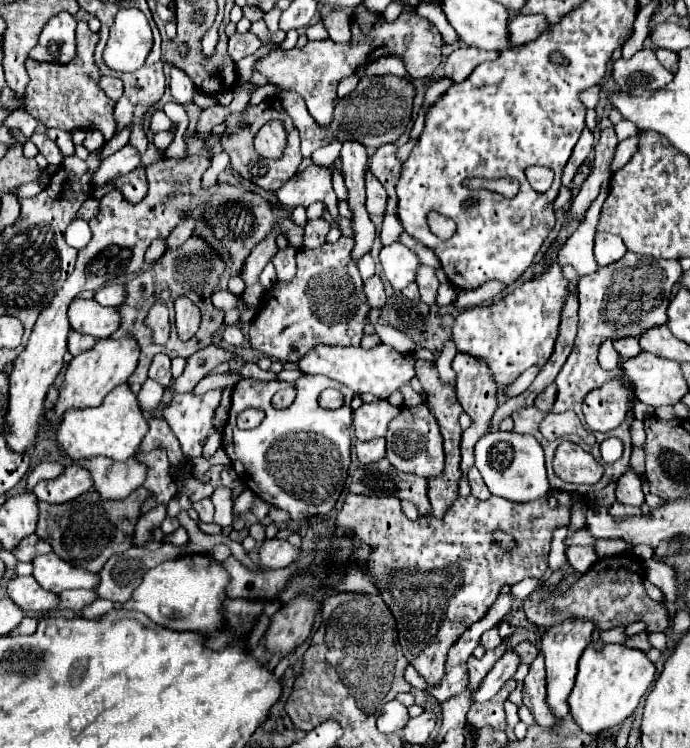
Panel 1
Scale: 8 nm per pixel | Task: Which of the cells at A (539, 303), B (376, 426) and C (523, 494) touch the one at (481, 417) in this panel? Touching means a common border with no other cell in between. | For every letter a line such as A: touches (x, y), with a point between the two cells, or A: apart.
A: touches (486, 366)
B: apart
C: touches (474, 447)

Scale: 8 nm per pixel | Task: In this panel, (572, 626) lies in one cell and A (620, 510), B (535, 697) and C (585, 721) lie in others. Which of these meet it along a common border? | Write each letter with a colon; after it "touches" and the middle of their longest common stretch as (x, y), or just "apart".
A: apart
B: touches (545, 690)
C: touches (575, 675)

